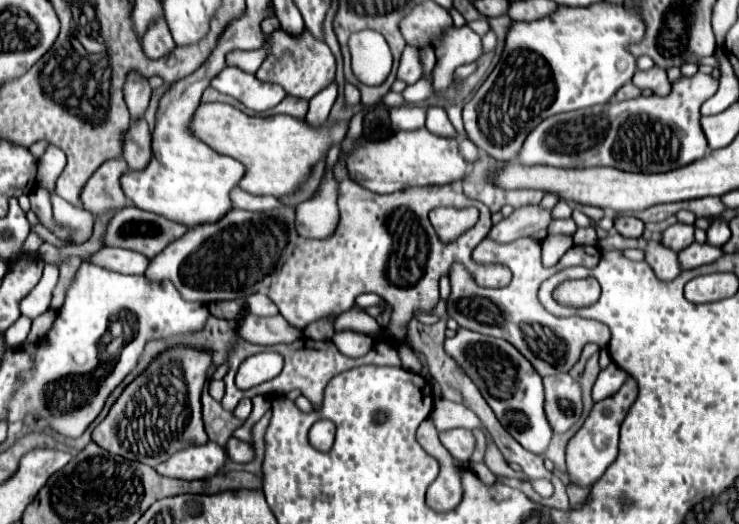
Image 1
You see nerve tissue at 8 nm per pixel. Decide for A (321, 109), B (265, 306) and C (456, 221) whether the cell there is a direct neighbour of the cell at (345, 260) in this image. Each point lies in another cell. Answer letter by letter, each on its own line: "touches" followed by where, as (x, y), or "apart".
A: apart
B: touches (273, 302)
C: touches (455, 208)

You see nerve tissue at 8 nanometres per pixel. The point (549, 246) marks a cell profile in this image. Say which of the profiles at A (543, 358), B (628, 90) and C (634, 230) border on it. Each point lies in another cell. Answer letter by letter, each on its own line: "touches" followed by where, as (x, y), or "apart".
A: touches (557, 261)
B: apart
C: apart

